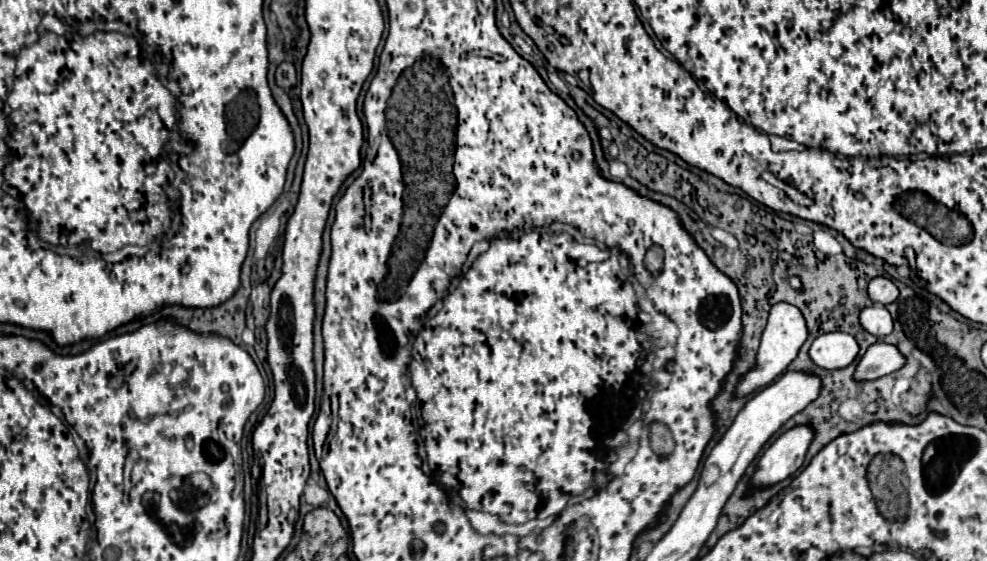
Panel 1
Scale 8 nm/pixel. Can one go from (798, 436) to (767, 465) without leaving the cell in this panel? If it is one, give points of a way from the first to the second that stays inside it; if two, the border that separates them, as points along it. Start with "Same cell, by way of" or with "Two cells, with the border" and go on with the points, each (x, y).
Same cell, by way of (767, 464)

